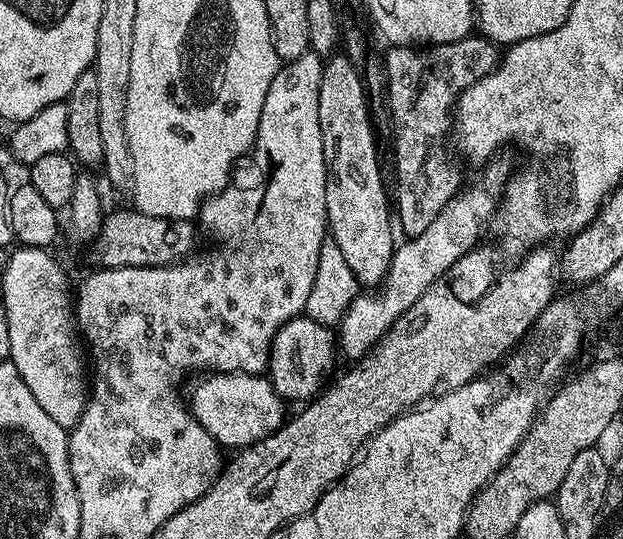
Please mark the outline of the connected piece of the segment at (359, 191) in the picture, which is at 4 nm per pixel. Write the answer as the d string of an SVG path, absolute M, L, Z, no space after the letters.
M336 53L323 60L322 86L318 89L318 125L322 129L322 149L324 150L324 160L326 161L326 213L328 214L328 231L330 239L336 243L338 249L342 251L342 256L346 259L346 264L352 273L356 275L359 286L364 289L375 289L384 282L386 273L390 269L392 254L396 252L397 240L392 240L392 227L394 231L394 215L390 210L390 193L384 189L384 175L380 172L380 151L376 148L376 131L372 128L372 115L368 112L368 95L364 92L364 79L360 76L360 71L355 62L349 59L347 54Z

